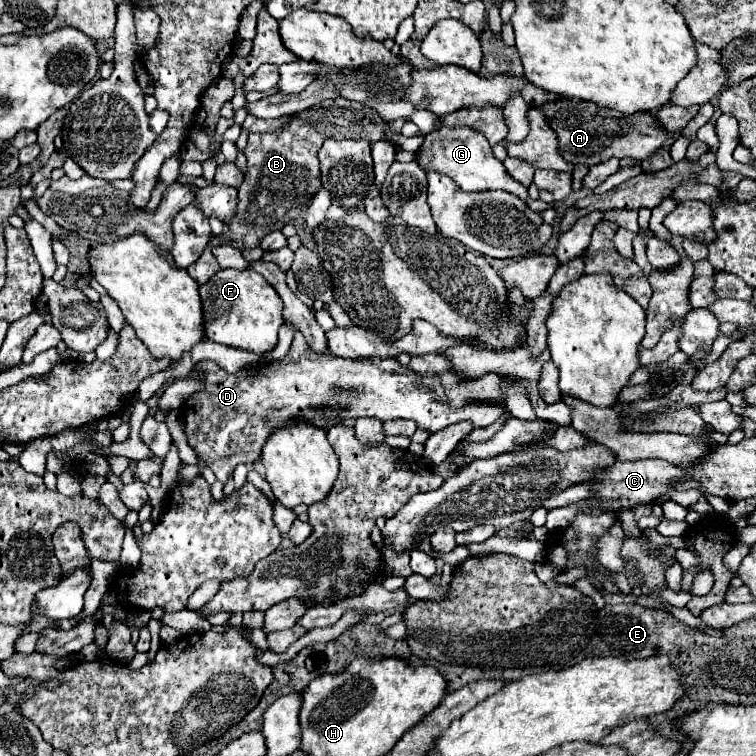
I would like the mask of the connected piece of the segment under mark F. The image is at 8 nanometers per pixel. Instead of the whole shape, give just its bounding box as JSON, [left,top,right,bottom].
[200,269,282,353]

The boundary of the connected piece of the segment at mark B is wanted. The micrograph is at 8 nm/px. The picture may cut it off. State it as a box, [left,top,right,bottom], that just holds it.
[220,97,386,251]

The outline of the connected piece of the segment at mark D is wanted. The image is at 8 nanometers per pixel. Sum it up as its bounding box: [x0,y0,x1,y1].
[180,333,504,483]

